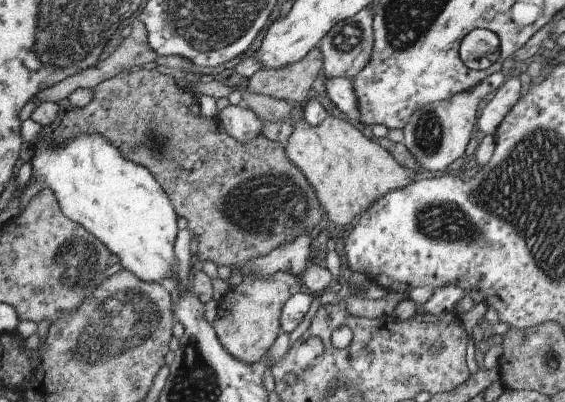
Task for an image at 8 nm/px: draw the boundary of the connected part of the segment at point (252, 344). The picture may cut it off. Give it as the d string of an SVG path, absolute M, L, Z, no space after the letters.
M277 271L268 277L244 276L239 285L230 287L230 291L218 301L217 315L211 323L220 343L236 359L244 363L257 362L262 356L268 353L274 340L281 331L281 313L284 304L296 292L300 292L302 285L301 278L287 271Z

